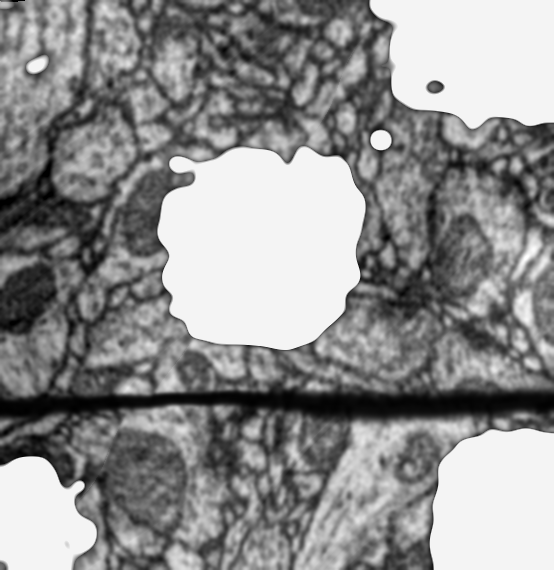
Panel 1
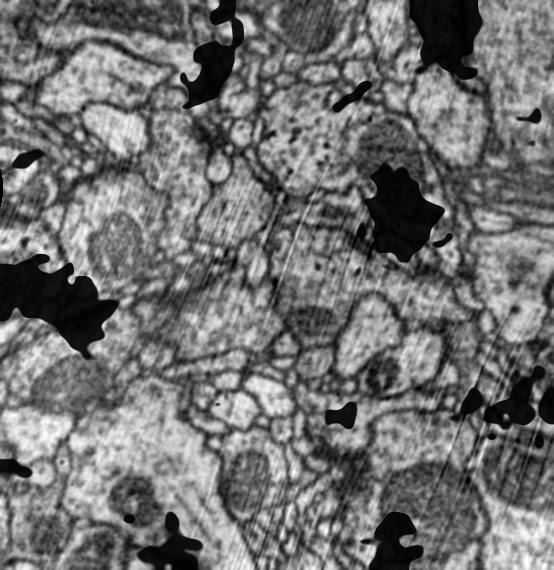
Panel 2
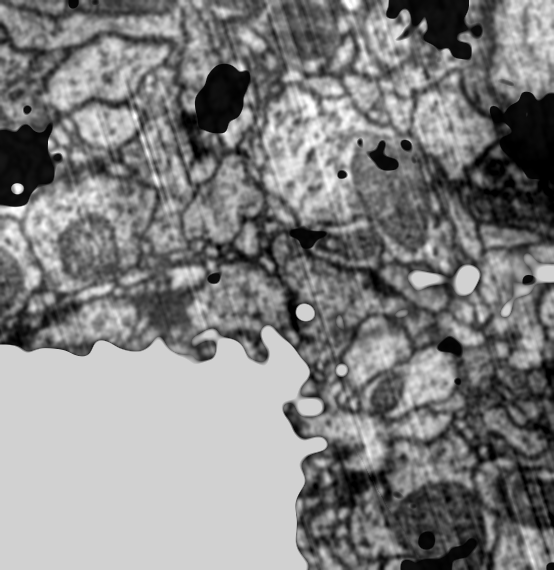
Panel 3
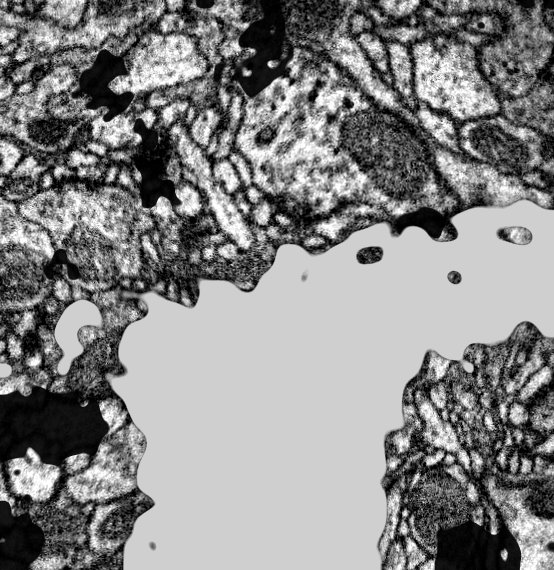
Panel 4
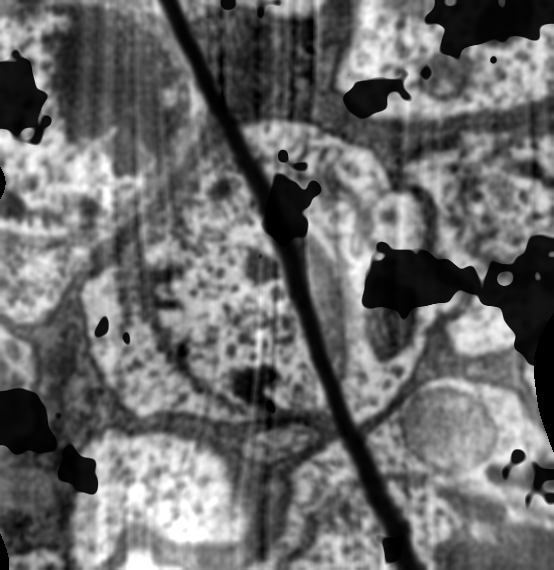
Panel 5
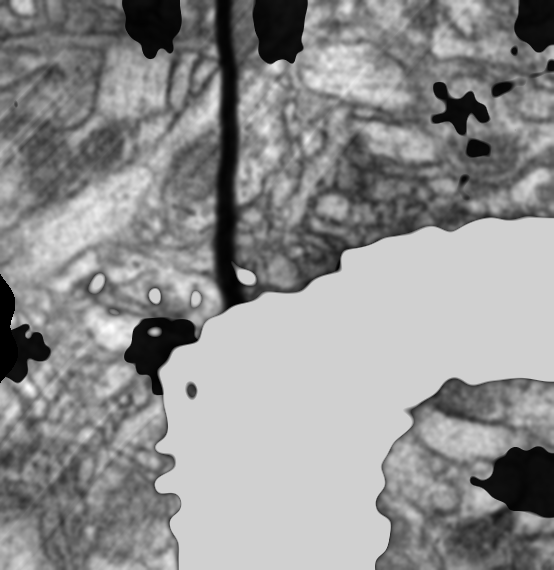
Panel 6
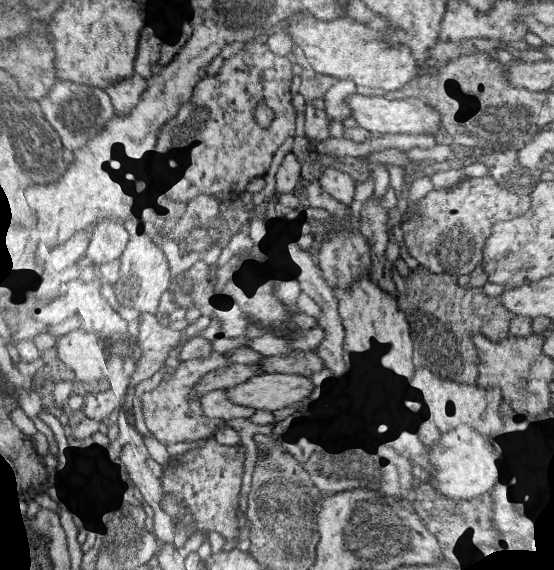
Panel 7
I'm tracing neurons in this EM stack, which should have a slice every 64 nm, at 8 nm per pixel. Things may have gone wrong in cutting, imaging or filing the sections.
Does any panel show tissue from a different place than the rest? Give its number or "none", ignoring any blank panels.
5

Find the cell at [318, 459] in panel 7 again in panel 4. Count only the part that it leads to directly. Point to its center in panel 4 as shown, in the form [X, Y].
[121, 523]

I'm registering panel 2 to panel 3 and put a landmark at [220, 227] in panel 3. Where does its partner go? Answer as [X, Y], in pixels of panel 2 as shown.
[230, 226]

